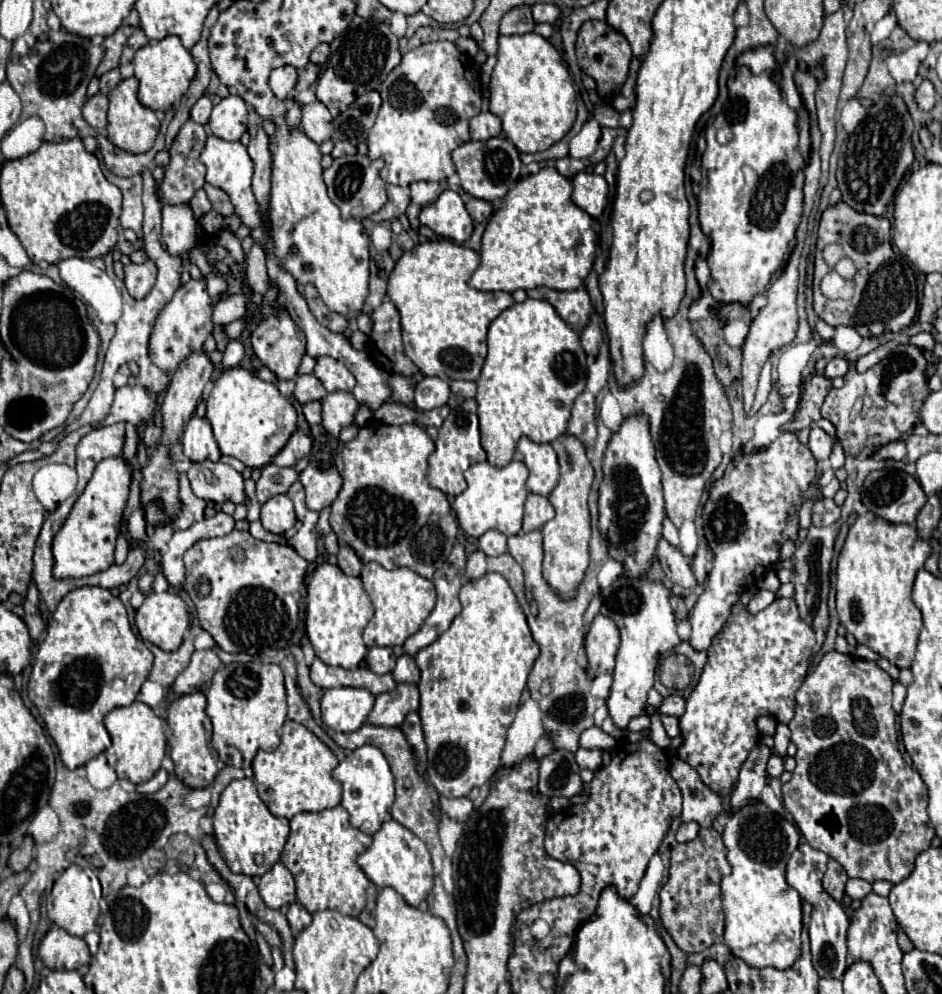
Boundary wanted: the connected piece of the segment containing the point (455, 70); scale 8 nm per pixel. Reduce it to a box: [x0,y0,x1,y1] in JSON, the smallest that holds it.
[369,41,481,187]

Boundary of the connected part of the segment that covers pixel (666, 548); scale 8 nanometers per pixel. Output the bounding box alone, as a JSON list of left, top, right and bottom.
[655,537,697,597]

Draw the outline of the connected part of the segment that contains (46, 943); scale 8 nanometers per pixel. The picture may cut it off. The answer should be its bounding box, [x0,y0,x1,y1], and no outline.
[39,925,92,971]

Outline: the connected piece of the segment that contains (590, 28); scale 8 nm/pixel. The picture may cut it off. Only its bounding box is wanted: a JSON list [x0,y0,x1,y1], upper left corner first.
[577,21,633,97]

